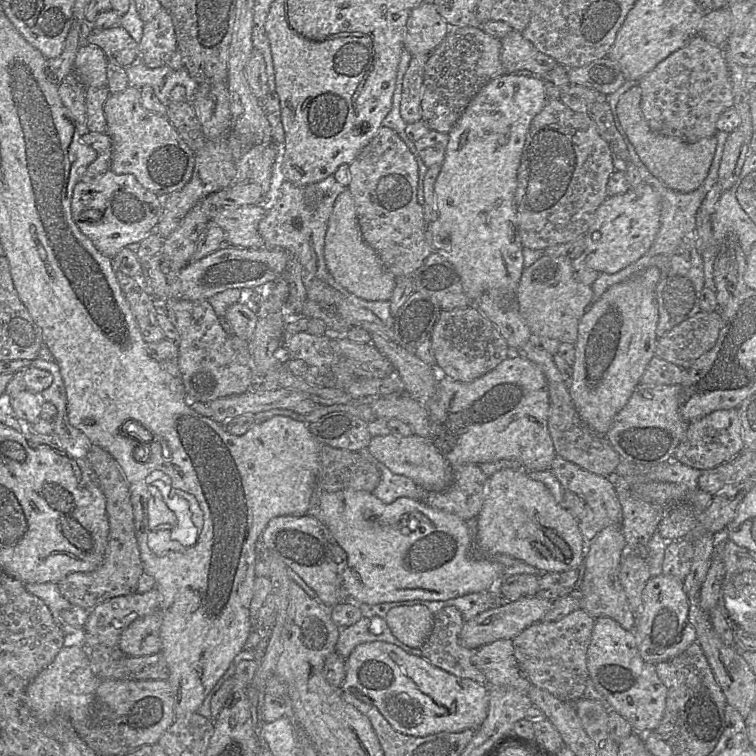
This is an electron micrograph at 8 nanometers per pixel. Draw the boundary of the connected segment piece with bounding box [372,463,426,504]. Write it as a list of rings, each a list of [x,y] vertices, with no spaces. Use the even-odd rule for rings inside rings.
[[[376,463],[376,465],[381,472],[381,480],[372,493],[379,500],[385,504],[391,504],[401,497],[425,501],[426,490],[412,479],[392,473],[381,463]]]

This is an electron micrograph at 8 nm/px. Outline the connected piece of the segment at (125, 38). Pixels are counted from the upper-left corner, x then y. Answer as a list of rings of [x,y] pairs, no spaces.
[[[121,26],[102,30],[93,28],[87,43],[101,48],[108,63],[127,68],[138,61],[138,43]]]

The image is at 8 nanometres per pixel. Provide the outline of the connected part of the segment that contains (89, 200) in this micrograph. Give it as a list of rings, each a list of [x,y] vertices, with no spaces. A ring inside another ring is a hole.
[[[107,170],[107,171],[106,171],[105,173],[103,173],[102,175],[97,176],[97,177],[95,177],[95,178],[92,178],[92,179],[89,180],[89,181],[86,181],[86,180],[81,179],[80,181],[77,182],[77,184],[75,185],[75,187],[74,187],[74,189],[73,189],[73,195],[72,195],[72,200],[71,200],[71,212],[72,212],[72,217],[73,217],[74,221],[76,222],[76,225],[77,225],[77,227],[80,229],[80,231],[81,231],[85,236],[87,236],[87,237],[93,242],[94,246],[95,246],[103,255],[108,256],[109,258],[113,258],[113,257],[115,257],[122,249],[126,248],[126,246],[127,246],[128,244],[131,244],[131,243],[140,243],[140,242],[152,231],[152,229],[157,225],[157,223],[158,223],[158,221],[159,221],[159,219],[160,219],[160,217],[161,217],[162,207],[161,207],[161,204],[160,204],[160,202],[159,202],[158,196],[157,196],[156,194],[154,194],[153,192],[151,192],[151,191],[147,190],[146,188],[144,188],[144,187],[137,181],[137,179],[135,178],[134,175],[132,175],[132,174],[116,174],[116,173],[114,173],[114,172],[111,171],[111,170]],[[90,209],[98,210],[99,212],[102,213],[102,216],[101,216],[101,218],[99,219],[99,221],[95,221],[95,222],[88,221],[88,220],[91,220],[91,218],[88,219],[88,212],[86,212],[86,211],[88,211],[88,210],[90,210]]]

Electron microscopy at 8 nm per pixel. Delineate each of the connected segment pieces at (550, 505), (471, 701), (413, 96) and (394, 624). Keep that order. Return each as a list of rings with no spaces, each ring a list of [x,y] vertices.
[[[503,469],[490,476],[480,513],[466,522],[472,536],[472,551],[476,555],[507,555],[542,573],[578,569],[584,562],[586,543],[578,520],[555,500],[545,484],[531,479],[524,469]]]
[[[381,641],[358,645],[346,661],[346,679],[340,689],[375,706],[397,732],[414,737],[425,737],[440,732],[456,733],[477,730],[487,716],[488,686],[467,678],[454,676],[425,660],[406,653],[401,648]]]
[[[426,54],[412,56],[403,77],[400,115],[407,124],[421,120],[424,67],[427,60]]]
[[[420,604],[393,607],[384,619],[393,636],[410,648],[420,648],[433,628],[433,613]]]

